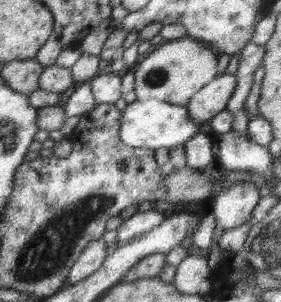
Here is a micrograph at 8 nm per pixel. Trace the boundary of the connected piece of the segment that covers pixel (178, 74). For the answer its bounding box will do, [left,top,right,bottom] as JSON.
[133,36,219,105]

